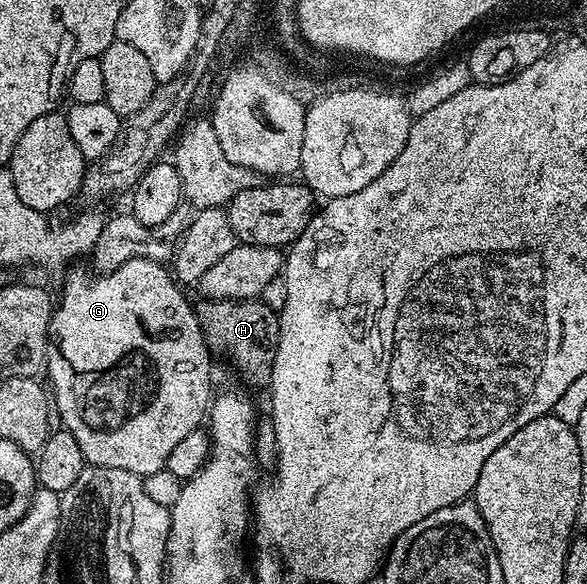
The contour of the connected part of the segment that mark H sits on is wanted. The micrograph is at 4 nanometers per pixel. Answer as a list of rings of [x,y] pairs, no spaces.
[[[260,298],[255,300],[210,300],[201,299],[201,304],[195,305],[196,317],[204,332],[204,340],[213,353],[221,352],[232,359],[234,367],[240,371],[240,376],[252,388],[267,389],[272,383],[274,370],[274,354],[278,354],[278,338],[280,337],[280,318],[278,312],[264,304]]]

